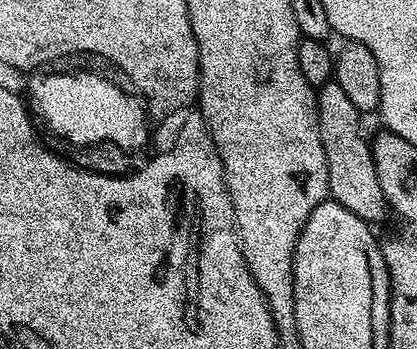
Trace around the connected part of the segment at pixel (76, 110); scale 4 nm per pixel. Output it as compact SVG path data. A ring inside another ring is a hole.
M57 72L57 74L40 74L37 73L35 76L32 77L36 77L37 78L32 78L29 80L28 82L28 90L30 93L32 93L32 102L31 105L34 107L35 110L35 106L36 105L36 110L38 113L41 114L42 117L44 117L44 122L46 125L49 126L50 129L53 130L54 133L57 134L57 139L63 140L63 138L80 138L80 142L84 142L84 138L116 138L116 141L122 141L124 142L124 138L132 138L132 130L136 130L136 122L140 122L140 114L141 112L143 112L143 110L136 110L136 102L128 102L128 98L124 98L124 88L121 88L119 85L117 86L108 86L104 84L104 76L101 76L99 73L93 72L91 76L89 76L89 78L68 78L63 72Z

